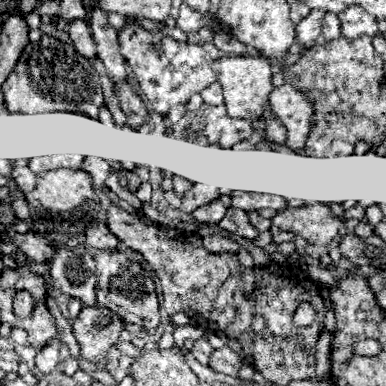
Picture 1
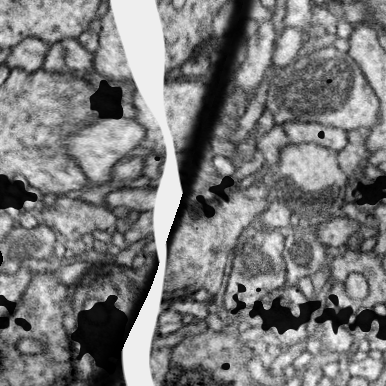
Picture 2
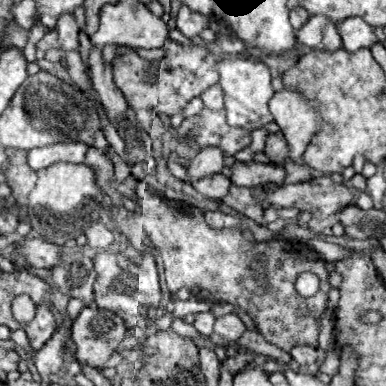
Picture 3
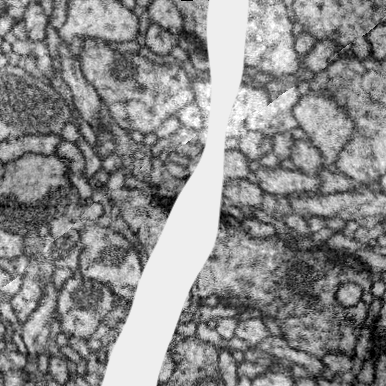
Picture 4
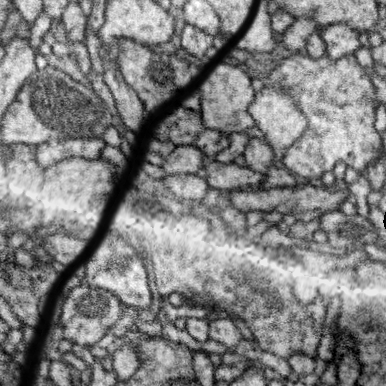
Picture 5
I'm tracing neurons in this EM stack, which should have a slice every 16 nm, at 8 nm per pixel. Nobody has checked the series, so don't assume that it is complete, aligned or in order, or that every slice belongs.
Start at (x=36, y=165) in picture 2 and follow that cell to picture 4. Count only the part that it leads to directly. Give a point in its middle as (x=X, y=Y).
(x=382, y=98)

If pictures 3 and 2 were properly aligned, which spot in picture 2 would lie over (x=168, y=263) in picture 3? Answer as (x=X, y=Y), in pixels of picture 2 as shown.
(x=220, y=266)

